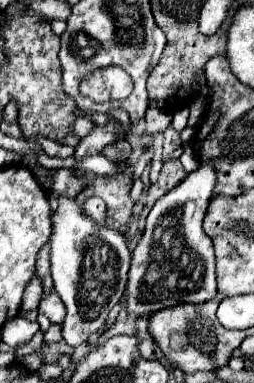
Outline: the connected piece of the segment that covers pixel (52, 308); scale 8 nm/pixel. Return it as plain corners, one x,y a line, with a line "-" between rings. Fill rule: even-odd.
51,292
49,296
43,296
43,298
41,298
39,310
41,310
51,322
63,322
63,302
61,302
61,298
57,298
55,292

